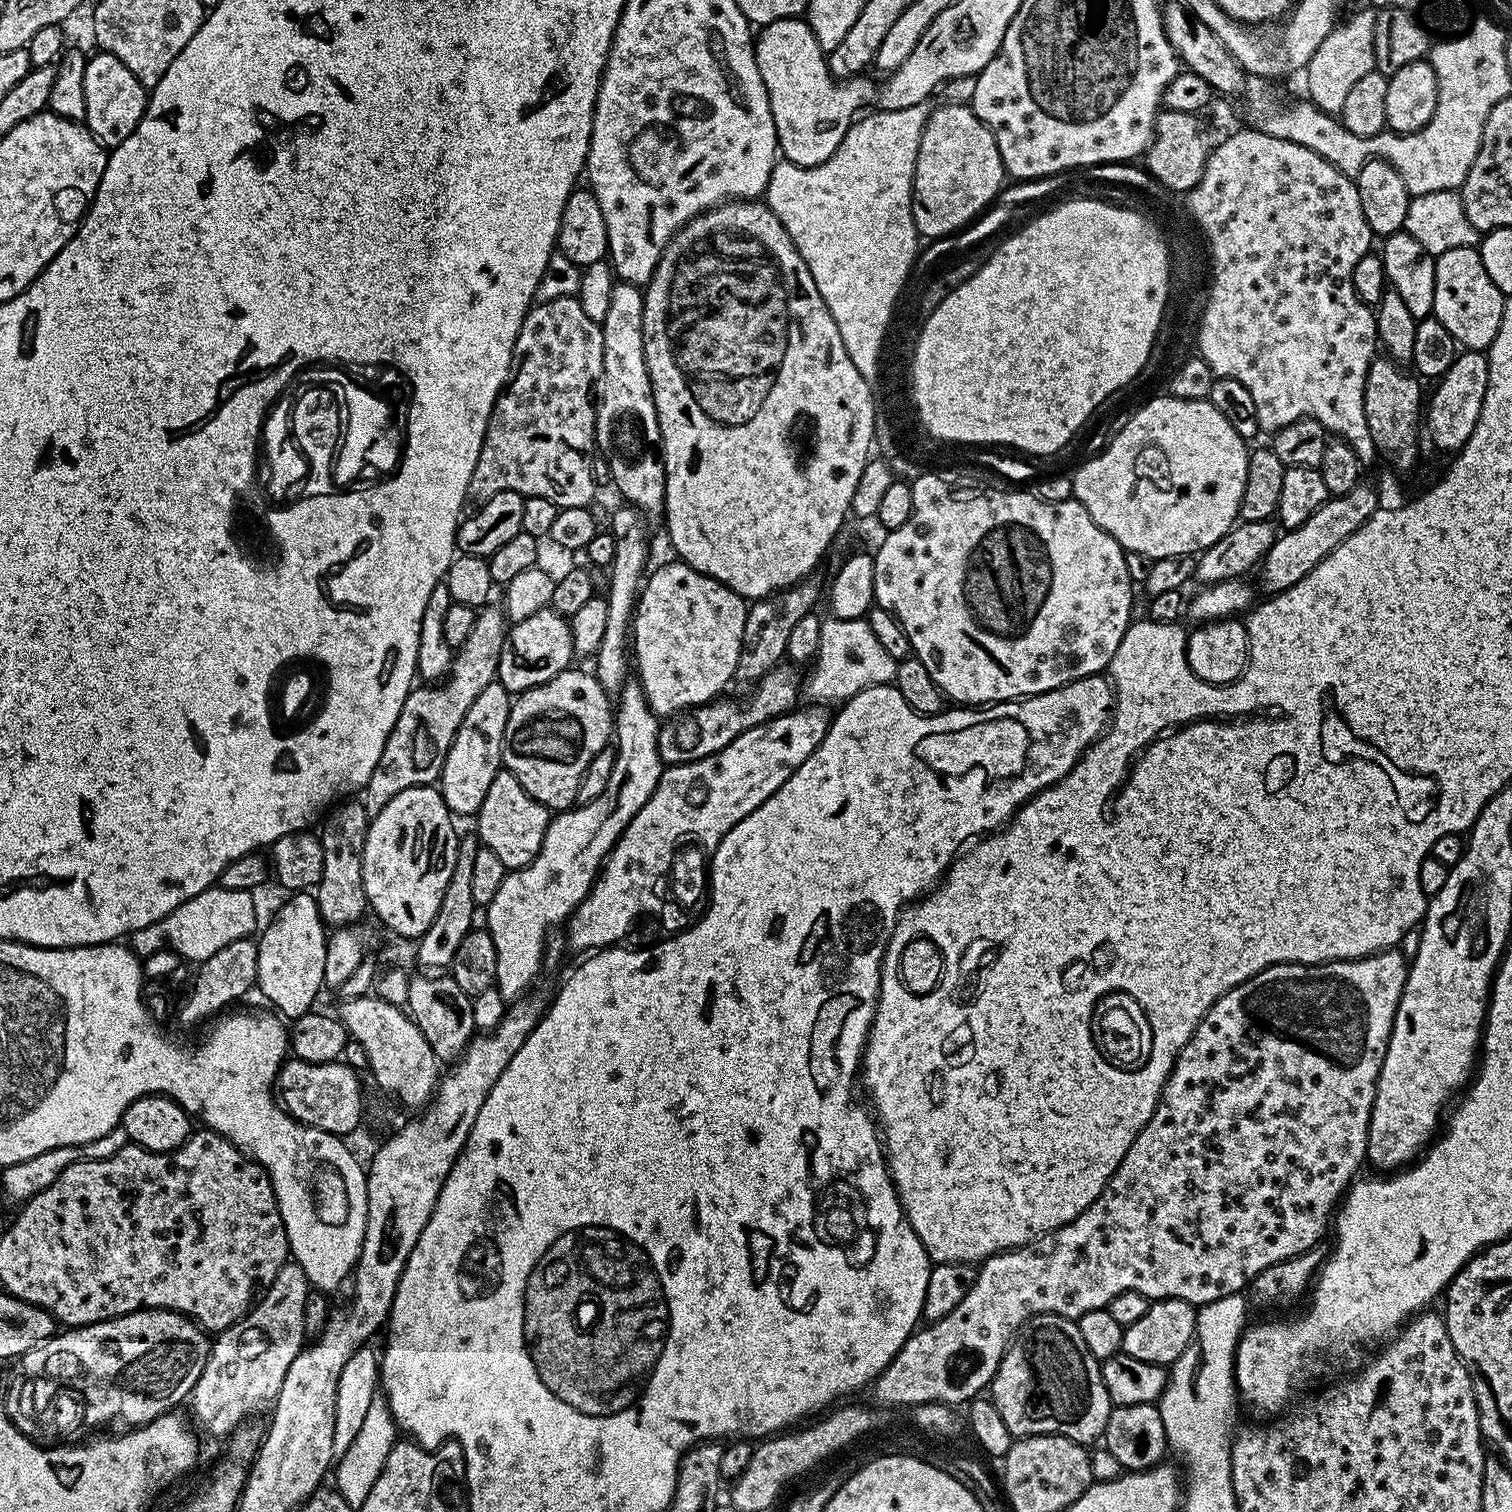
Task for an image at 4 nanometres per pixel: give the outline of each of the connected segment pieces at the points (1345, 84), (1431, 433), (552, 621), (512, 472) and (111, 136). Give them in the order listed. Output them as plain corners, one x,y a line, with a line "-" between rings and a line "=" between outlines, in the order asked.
1371,7
1353,14
1349,20
1344,19
1337,23
1330,34
1322,41
1322,46
1314,50
1310,58
1306,75
1308,75
1307,99
1317,104
1324,112
1339,114
1350,89
1358,83
1363,76
1370,74
1376,66
1374,58
1374,22
1376,12
=
1464,350
1457,355
1454,366
1435,381
1436,390
1426,402
1428,436
1436,448
1444,452
1459,453
1465,442
1474,434
1478,414
1482,414
1482,398
1486,394
1486,382
1490,380
1487,355
1480,350
=
546,607
538,614
530,614
530,618
509,627
500,651
496,680
506,686
508,692
519,694
528,688
537,688
539,684
545,684
565,671
571,665
568,664
571,660
574,660
574,653
569,621
553,612
551,607
=
563,296
553,300
541,300
533,303
526,318
522,322
522,330
518,330
518,338
514,342
512,351
512,371
508,382
500,392
500,397
494,402
494,410
490,414
490,422
486,426
486,434
482,442
482,450
478,454
478,462
474,466
474,474
470,478
468,496
487,498
503,492
517,492
526,496
550,498
557,509
562,508
588,508
591,500
598,493
598,487
592,469
592,457
597,451
596,447
596,404
594,403
594,385
604,374
604,330
601,325
594,322
594,318
586,318
586,310
582,310
576,296
=
101,51
95,55
86,66
86,114
83,123
105,149
111,150
134,134
138,122
142,122
144,117
150,92
142,86
142,82
138,82
138,78
134,78
134,74
130,74
130,70
126,70
126,66
122,66
122,62
118,62
118,58

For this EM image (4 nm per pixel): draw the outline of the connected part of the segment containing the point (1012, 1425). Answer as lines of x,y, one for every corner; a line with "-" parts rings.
1054,1314
1031,1316
1016,1331
1011,1344
1004,1351
1002,1362
990,1385
990,1399
1013,1437
1054,1434
1088,1446
1103,1437
1114,1407
1110,1394
1106,1394
1106,1386
1100,1373
1101,1367
1101,1361
1096,1360
1094,1354
1086,1350
1086,1342
1082,1342
1077,1321

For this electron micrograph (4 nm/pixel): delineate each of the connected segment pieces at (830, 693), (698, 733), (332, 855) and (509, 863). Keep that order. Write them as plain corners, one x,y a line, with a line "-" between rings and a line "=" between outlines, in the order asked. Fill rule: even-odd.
828,614
820,621
822,626
822,638
820,639
820,651
814,657
816,669
812,672
812,677
807,677
806,692
808,688
809,701
820,706
832,706
835,700
847,702
862,690
873,688
879,684
892,684
896,679
897,661
886,654
886,649
878,643
878,638
874,638
874,630
870,630
867,619
862,620
840,620
837,616
=
781,662
769,670
761,680
757,680
752,692
745,700
724,700
717,698
706,704
698,704
671,718
665,719
659,725
657,734
657,750
665,765
689,764
712,756
718,750
730,746
734,738
738,738
746,730
764,724
775,716
783,716
797,707
796,691
801,691
802,676
795,672
793,665
=
348,798
337,803
323,820
324,825
318,828
322,846
322,878
314,889
314,895
324,924
333,929
347,928
355,925
355,920
362,919
364,912
366,916
369,911
362,882
362,854
370,817
359,799
=
502,770
494,778
494,782
490,782
490,790
486,790
486,802
482,802
479,812
474,817
474,823
479,843
494,850
505,869
515,870
527,866
538,854
542,838
548,829
549,819
549,809
539,804
525,790
522,782
514,778
512,772

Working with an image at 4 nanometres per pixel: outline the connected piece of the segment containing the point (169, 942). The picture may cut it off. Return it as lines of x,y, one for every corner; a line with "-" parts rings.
213,886
202,894
182,902
182,906
166,914
166,918
133,932
130,937
130,947
141,958
166,947
176,952
181,961
203,962
214,954
218,954
222,946
230,946
230,942
249,939
256,931
254,905
250,891

